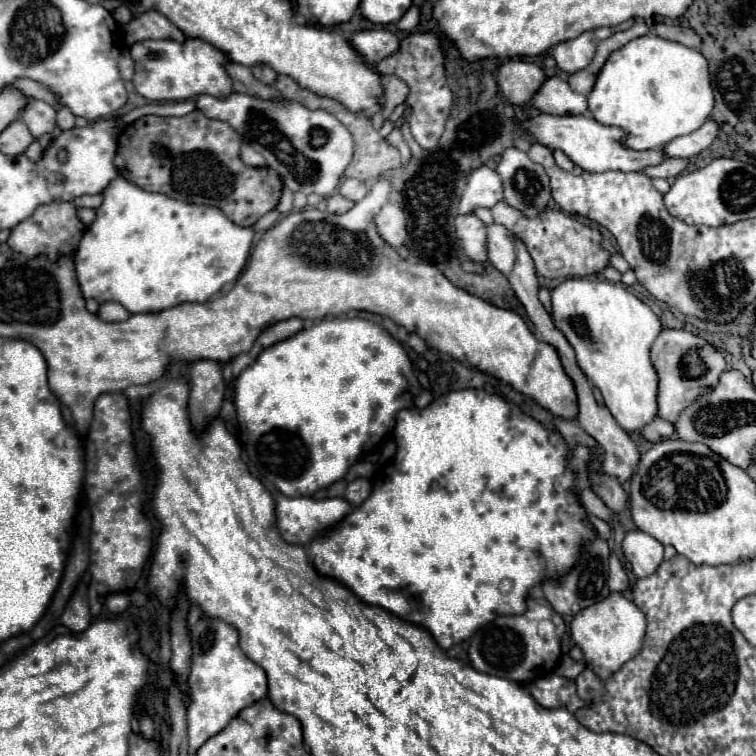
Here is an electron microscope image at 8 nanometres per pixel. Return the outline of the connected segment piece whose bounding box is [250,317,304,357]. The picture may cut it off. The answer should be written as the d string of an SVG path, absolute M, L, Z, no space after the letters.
M286 319L286 321L280 321L280 323L276 323L276 325L272 325L272 327L268 327L258 339L256 339L256 343L254 343L254 347L252 347L252 351L250 351L250 355L252 357L256 357L262 349L266 349L266 347L270 347L272 343L278 343L278 341L284 341L284 339L288 339L288 337L292 337L292 335L296 335L298 331L302 331L304 329L304 321L302 319Z

